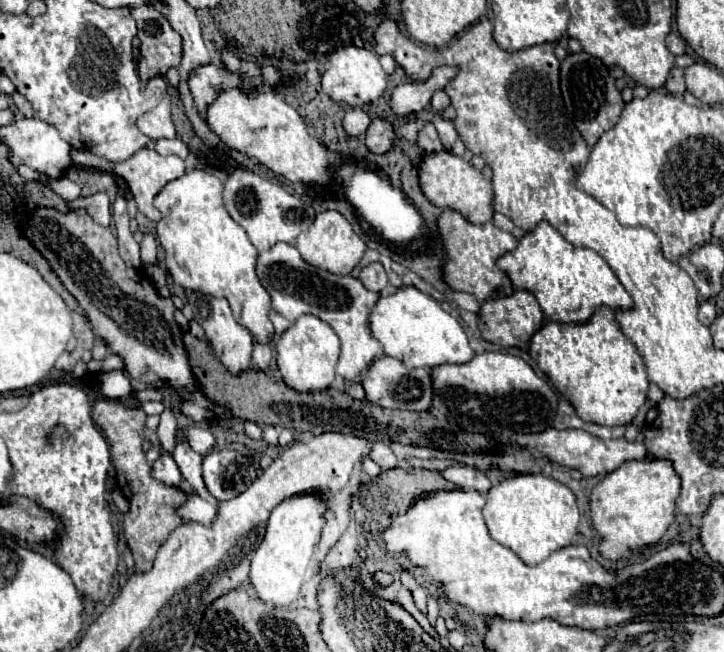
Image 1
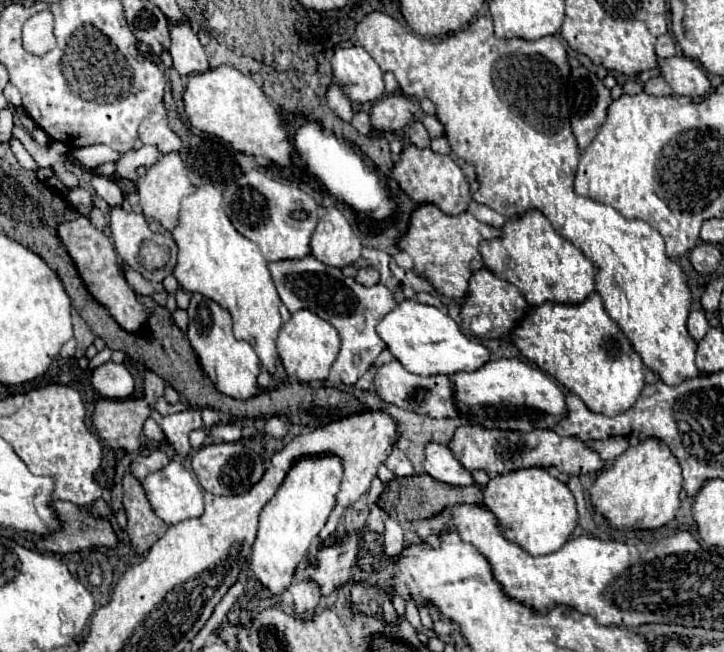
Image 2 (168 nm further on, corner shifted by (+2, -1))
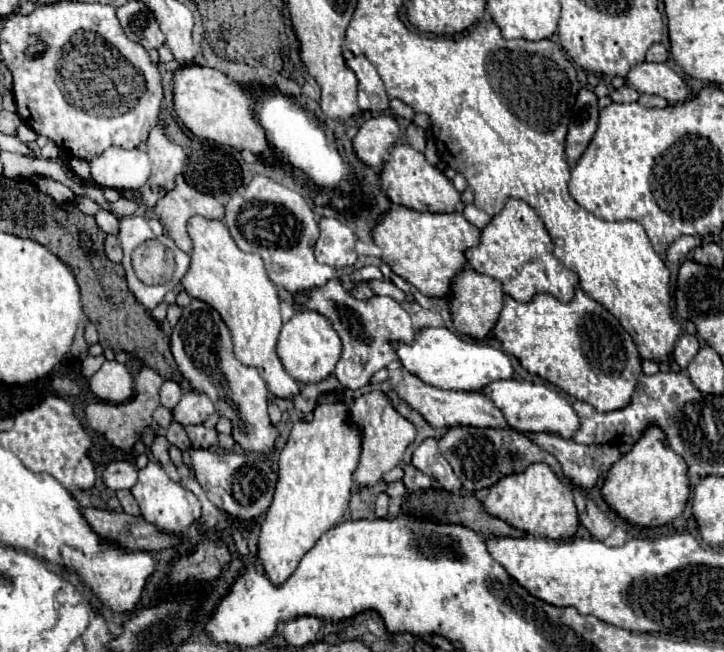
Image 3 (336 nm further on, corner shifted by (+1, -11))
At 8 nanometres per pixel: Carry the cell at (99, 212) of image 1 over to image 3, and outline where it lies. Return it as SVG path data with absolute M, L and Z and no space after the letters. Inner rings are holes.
M109 235L109 237L105 239L105 253L107 253L107 257L109 257L113 263L121 263L123 251L121 251L119 239L117 239L115 235Z

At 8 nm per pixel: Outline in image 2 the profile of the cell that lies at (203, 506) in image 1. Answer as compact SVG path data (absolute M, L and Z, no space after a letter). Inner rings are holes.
M170 461L168 467L164 467L162 471L158 473L150 473L144 481L142 481L144 489L146 489L146 495L148 495L148 501L154 509L154 513L166 521L168 525L174 525L174 523L180 523L184 519L192 519L192 517L200 517L204 513L204 503L202 503L202 497L204 497L204 489L200 487L200 483L184 469L184 465L180 461Z

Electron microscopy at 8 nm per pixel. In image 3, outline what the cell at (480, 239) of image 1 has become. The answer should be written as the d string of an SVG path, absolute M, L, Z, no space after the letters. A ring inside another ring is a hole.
M393 205L375 219L373 241L381 247L381 261L399 277L415 285L423 295L447 297L451 279L465 267L465 249L477 247L481 231L461 213L419 213L403 205Z

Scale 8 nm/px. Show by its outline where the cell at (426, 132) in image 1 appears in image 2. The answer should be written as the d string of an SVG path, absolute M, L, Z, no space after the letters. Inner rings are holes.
M412 121L410 123L410 129L408 129L408 135L410 135L410 141L420 147L420 149L428 149L430 147L430 135L428 131L424 129L424 125L420 121Z

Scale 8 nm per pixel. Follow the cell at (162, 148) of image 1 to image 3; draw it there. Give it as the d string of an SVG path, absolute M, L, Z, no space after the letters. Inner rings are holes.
M109 147L103 155L89 161L91 179L99 187L111 187L117 191L123 189L141 189L151 171L151 159L139 149L121 149Z

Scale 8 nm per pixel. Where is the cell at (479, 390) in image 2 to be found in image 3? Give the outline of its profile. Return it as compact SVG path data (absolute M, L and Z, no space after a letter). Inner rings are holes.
M511 379L511 381L495 381L489 387L485 387L483 393L503 411L507 423L515 431L531 431L531 433L545 431L545 433L561 435L563 439L571 439L581 427L579 417L571 407L571 403L557 389L549 385L535 385L529 381Z

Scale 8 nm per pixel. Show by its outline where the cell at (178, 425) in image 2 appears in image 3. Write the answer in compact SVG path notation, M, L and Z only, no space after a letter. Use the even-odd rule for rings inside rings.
M189 389L183 393L181 401L173 409L173 417L181 425L195 425L195 423L203 423L213 411L215 411L213 403L205 393Z

